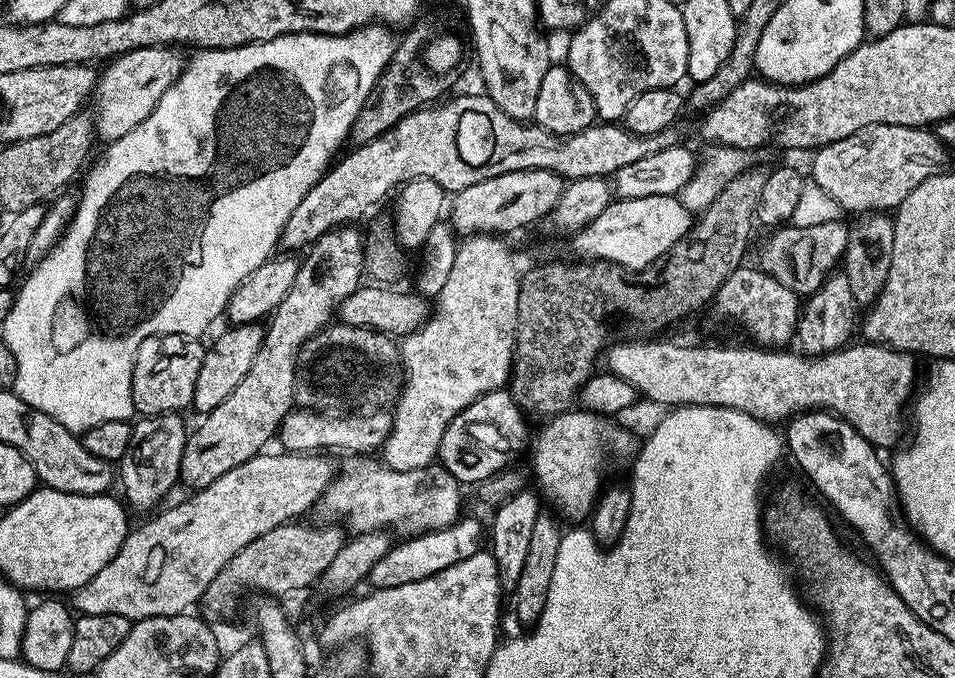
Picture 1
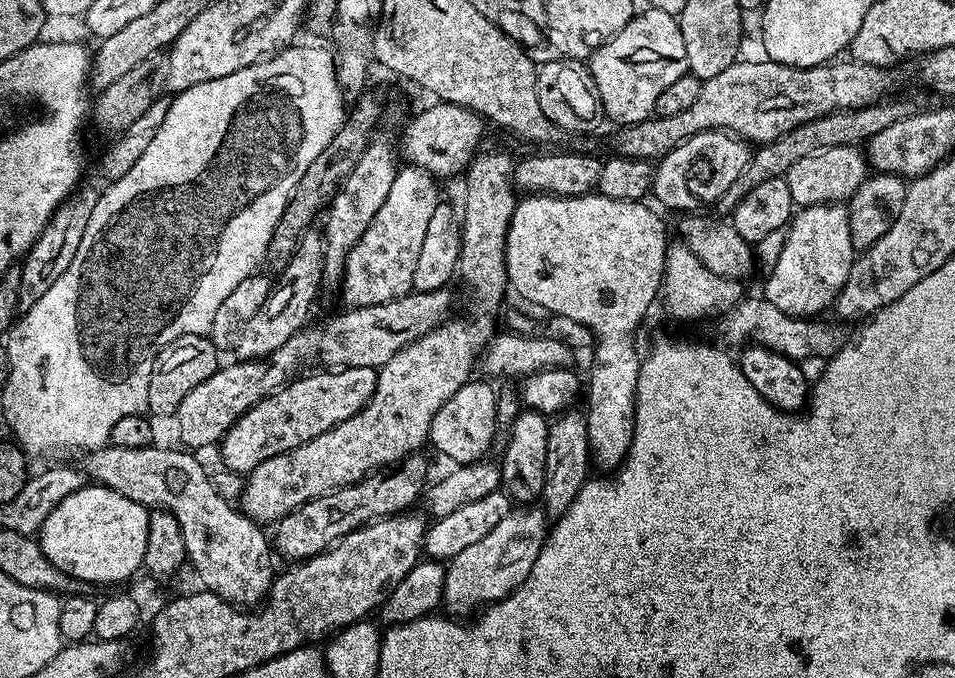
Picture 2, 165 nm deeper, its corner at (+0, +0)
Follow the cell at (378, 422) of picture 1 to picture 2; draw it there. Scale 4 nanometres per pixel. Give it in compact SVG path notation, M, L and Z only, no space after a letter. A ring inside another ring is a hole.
M358 366L316 371L324 372L293 379L265 400L258 401L233 422L218 445L220 456L230 471L247 474L266 462L266 458L294 450L302 446L302 442L310 442L310 438L318 438L318 434L362 411L376 389L375 368Z

